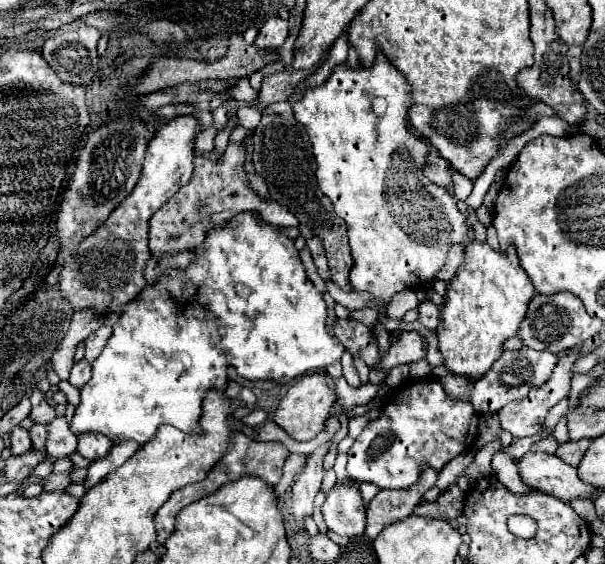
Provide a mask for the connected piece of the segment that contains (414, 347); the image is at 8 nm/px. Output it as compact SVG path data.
M402 332L398 338L390 336L390 348L378 358L376 368L390 370L398 364L410 364L426 356L424 338L418 332Z

